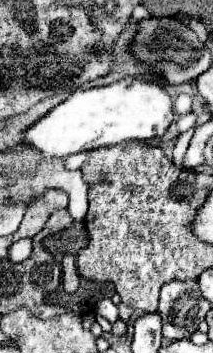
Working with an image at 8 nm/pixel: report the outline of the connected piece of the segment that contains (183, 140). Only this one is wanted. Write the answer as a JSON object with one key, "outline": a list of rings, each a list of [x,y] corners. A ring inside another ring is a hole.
{"outline":[[[194,128],[182,132],[182,134],[178,136],[178,140],[176,140],[176,146],[174,146],[174,164],[176,164],[178,168],[182,168],[182,158],[184,158],[184,154],[186,154],[186,150],[188,150],[188,144],[190,144],[192,134],[194,134]]]}

